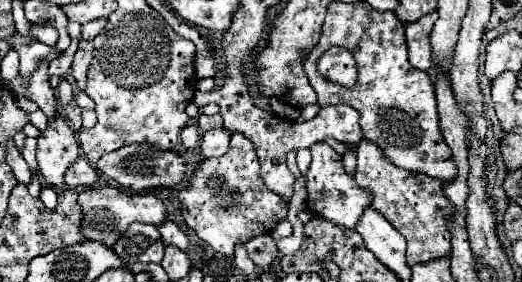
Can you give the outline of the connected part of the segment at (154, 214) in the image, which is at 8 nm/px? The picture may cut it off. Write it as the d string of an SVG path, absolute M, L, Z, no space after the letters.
M90 187L78 195L78 203L82 207L84 219L82 219L82 235L92 241L100 241L106 247L112 247L120 233L126 231L126 227L134 221L160 225L166 221L166 207L160 199L154 195L128 195L114 187Z

